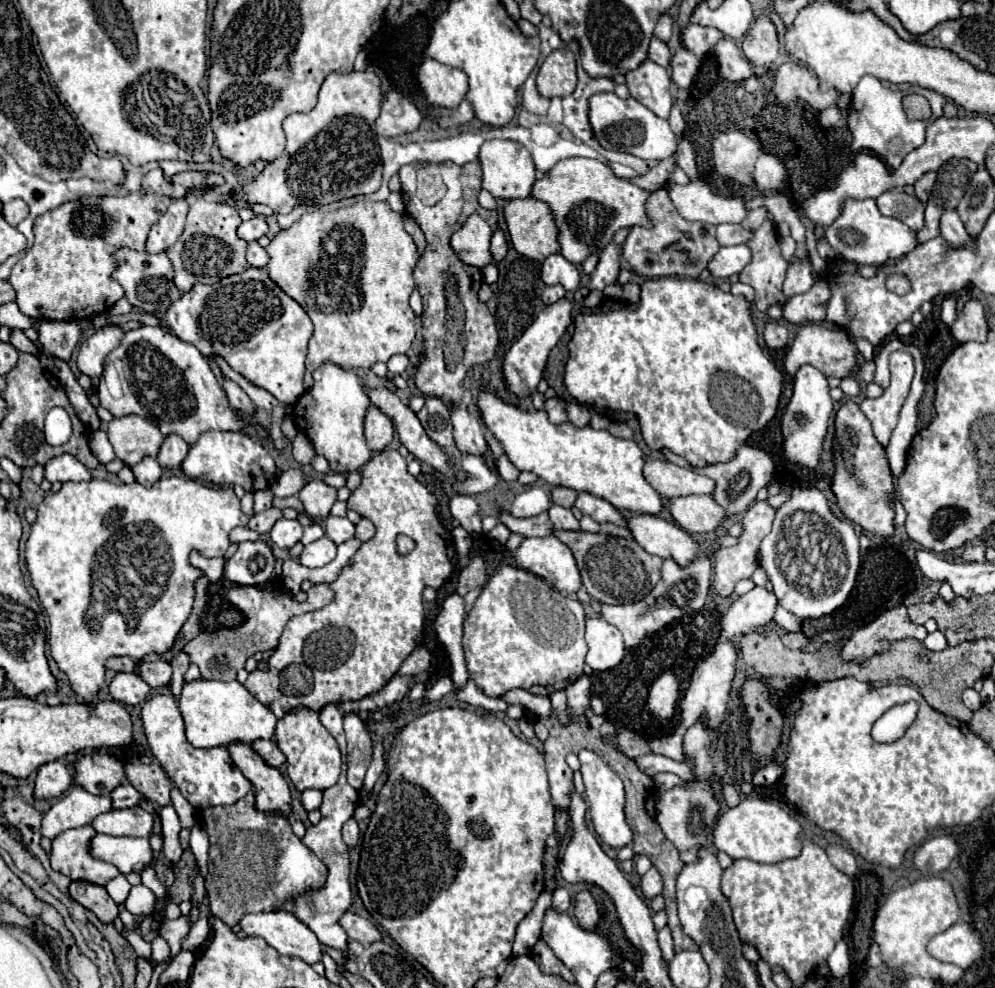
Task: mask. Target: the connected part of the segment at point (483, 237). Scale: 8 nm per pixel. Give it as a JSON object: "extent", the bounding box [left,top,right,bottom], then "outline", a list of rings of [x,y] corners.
{"extent":[450,214,494,268],"outline":[[[470,214],[462,228],[452,234],[450,246],[464,264],[484,268],[494,262],[490,254],[490,238],[492,228],[478,214]]]}

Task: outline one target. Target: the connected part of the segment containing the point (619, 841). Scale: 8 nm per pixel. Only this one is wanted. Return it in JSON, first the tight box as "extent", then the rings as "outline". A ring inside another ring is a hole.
{"extent":[578,750,632,848],"outline":[[[582,750],[578,752],[580,758],[580,772],[584,778],[584,786],[586,786],[586,802],[588,802],[588,812],[590,812],[590,820],[594,824],[596,834],[602,838],[604,844],[612,846],[612,848],[622,848],[626,844],[632,842],[632,830],[628,828],[626,820],[624,820],[624,786],[622,780],[616,776],[616,772],[602,762],[602,758],[592,752],[592,750]]]}

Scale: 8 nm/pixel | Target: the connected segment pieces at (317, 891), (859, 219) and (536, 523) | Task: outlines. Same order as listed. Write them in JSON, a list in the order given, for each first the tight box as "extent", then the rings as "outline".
[{"extent":[278,774,358,950],"outline":[[[344,774],[340,776],[340,780],[334,786],[324,790],[324,802],[320,806],[322,820],[316,826],[310,826],[310,830],[302,838],[302,844],[308,846],[326,864],[326,868],[328,868],[326,882],[322,888],[310,888],[308,892],[302,892],[300,896],[292,896],[284,904],[278,906],[280,910],[286,910],[286,912],[294,914],[298,920],[302,920],[316,934],[316,938],[322,944],[326,944],[330,948],[338,948],[338,950],[346,950],[346,944],[348,944],[348,936],[340,928],[338,920],[352,904],[352,892],[350,892],[350,882],[348,882],[350,858],[348,858],[348,846],[342,842],[340,830],[342,830],[342,824],[348,818],[352,818],[356,800],[358,800],[358,792],[346,782]]]},{"extent":[814,198,918,264],"outline":[[[872,198],[844,200],[844,208],[842,208],[840,216],[830,226],[816,226],[814,236],[816,236],[816,240],[826,238],[828,244],[832,246],[836,258],[850,260],[856,264],[880,264],[890,258],[910,254],[918,246],[916,234],[900,220],[882,216]]]},{"extent":[500,508,554,536],"outline":[[[502,508],[500,510],[500,522],[512,534],[522,534],[522,536],[548,536],[554,530],[546,512],[542,512],[538,516],[530,516],[530,518],[516,518],[508,510]]]}]

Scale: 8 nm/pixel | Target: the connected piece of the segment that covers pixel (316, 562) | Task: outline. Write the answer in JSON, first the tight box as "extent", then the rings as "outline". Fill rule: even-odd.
{"extent":[300,536,336,568],"outline":[[[324,536],[324,538],[304,546],[304,550],[300,554],[300,564],[308,566],[308,568],[318,568],[318,566],[332,562],[334,558],[336,558],[336,544]]]}

